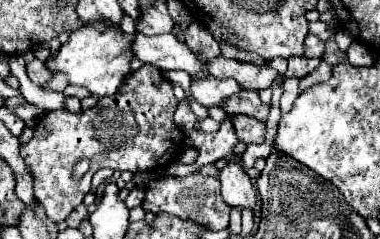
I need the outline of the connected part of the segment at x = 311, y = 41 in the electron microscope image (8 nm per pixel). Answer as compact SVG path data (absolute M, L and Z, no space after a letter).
M307 35L305 39L305 57L323 57L323 41L315 35Z

